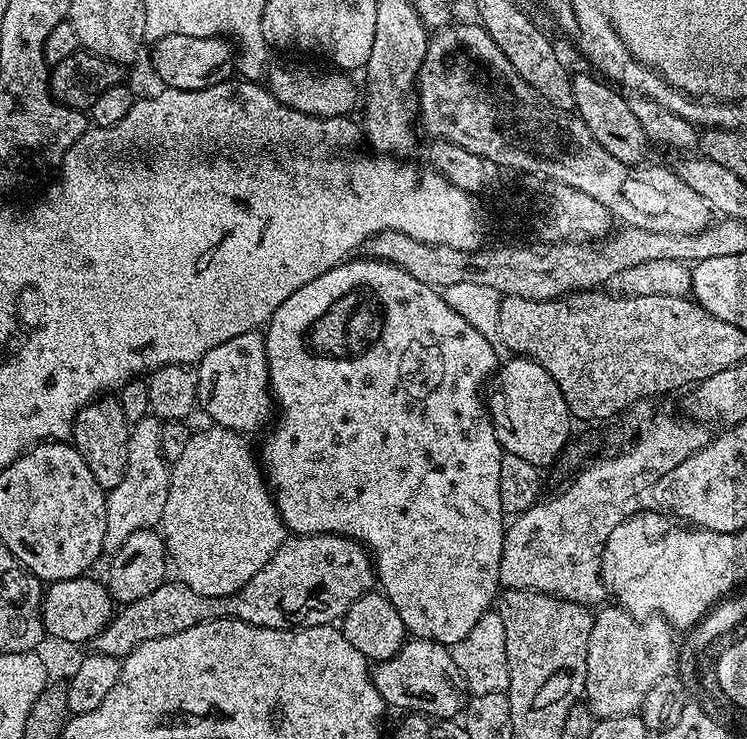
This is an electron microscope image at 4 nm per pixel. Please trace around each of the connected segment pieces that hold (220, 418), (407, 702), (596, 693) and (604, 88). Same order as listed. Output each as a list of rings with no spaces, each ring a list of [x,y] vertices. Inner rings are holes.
[[[259,331],[238,334],[208,351],[197,364],[196,373],[197,405],[213,425],[249,434],[273,419],[274,401],[272,390],[268,387],[268,355],[264,349],[264,337]]]
[[[411,639],[394,658],[379,661],[372,672],[375,688],[385,705],[432,719],[455,719],[466,705],[466,689],[449,647],[433,640]]]
[[[601,607],[593,615],[586,650],[584,696],[593,716],[602,720],[639,713],[650,688],[674,668],[673,633],[665,620],[658,614],[637,618],[623,607],[615,607]]]
[[[576,74],[572,78],[578,119],[586,126],[586,130],[590,130],[590,134],[596,139],[598,146],[606,150],[606,154],[612,154],[614,158],[618,158],[618,162],[633,166],[643,165],[649,159],[650,142],[642,130],[642,122],[638,122],[638,118],[634,118],[634,110],[630,110],[628,96],[617,91],[611,83],[592,76]]]

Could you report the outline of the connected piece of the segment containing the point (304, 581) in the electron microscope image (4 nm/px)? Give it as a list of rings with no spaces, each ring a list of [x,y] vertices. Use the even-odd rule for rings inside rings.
[[[318,534],[317,536],[289,535],[282,546],[238,590],[229,596],[194,594],[190,586],[166,582],[158,590],[138,598],[138,602],[123,605],[112,620],[90,641],[91,647],[107,656],[123,658],[142,642],[166,638],[190,626],[211,620],[241,620],[259,628],[299,630],[323,624],[335,625],[348,608],[374,588],[374,561],[369,549],[349,536]]]

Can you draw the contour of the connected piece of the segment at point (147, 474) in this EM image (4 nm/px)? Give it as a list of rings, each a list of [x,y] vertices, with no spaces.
[[[149,414],[137,423],[140,425],[140,436],[136,436],[136,444],[127,444],[132,448],[127,448],[126,472],[122,482],[107,493],[106,529],[103,538],[105,553],[118,551],[122,543],[138,530],[155,527],[165,510],[171,469],[161,453],[161,440],[156,440],[156,436],[152,436],[152,448],[144,448],[144,440],[148,440],[148,432],[152,432],[152,421],[155,418]]]

